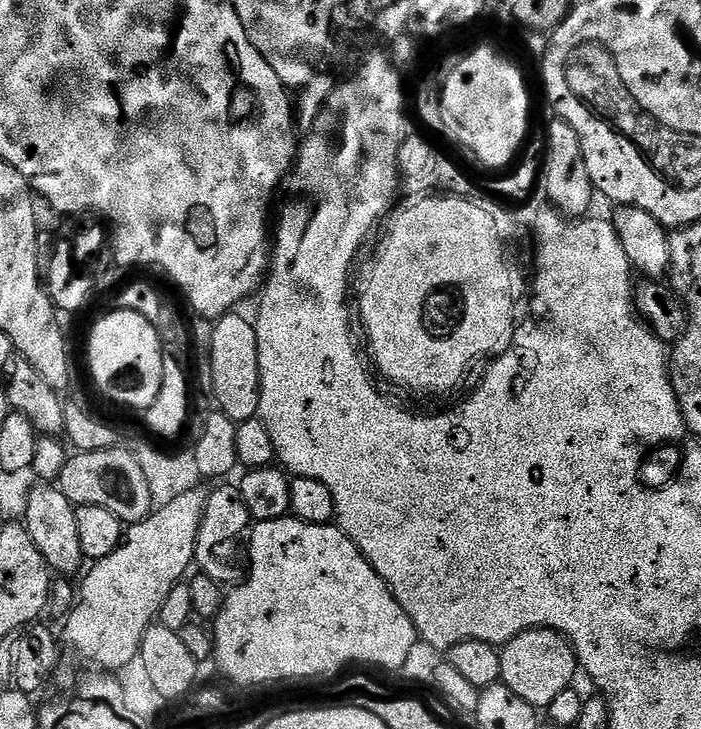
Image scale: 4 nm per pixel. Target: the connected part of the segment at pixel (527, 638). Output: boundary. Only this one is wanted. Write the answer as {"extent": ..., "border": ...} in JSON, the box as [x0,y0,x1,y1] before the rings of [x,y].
{"extent":[500,628,578,710],"border":[[[531,628],[522,634],[518,634],[509,644],[503,645],[500,653],[502,658],[501,681],[518,694],[518,698],[526,698],[526,702],[533,704],[538,710],[547,710],[551,702],[567,688],[573,687],[578,665],[572,645],[557,632],[551,632],[549,628]]]}

